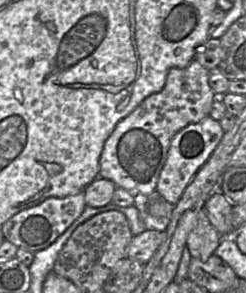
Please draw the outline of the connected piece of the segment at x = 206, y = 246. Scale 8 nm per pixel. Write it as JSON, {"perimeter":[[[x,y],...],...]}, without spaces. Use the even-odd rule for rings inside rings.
{"perimeter":[[[205,209],[198,215],[196,227],[189,233],[186,246],[192,258],[206,261],[218,248],[223,236],[209,220]]]}

